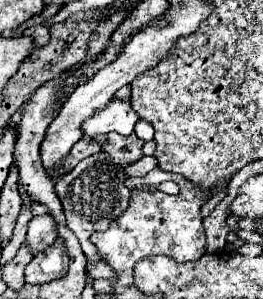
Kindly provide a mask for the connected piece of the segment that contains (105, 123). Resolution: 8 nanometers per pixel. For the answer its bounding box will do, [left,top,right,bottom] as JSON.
[83,98,139,136]

